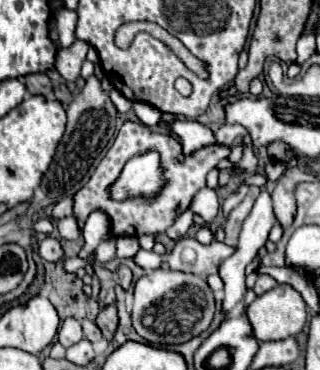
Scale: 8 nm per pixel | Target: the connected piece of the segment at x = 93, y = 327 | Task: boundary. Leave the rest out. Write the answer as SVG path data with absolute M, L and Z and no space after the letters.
M83 320L83 334L85 334L85 338L91 340L91 342L101 340L101 330L99 330L97 324L91 322L91 320Z

